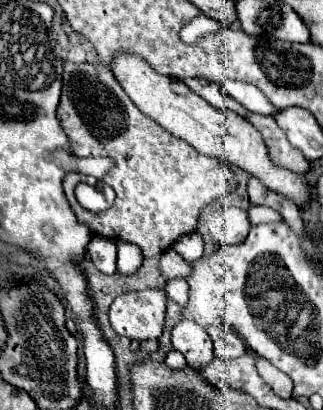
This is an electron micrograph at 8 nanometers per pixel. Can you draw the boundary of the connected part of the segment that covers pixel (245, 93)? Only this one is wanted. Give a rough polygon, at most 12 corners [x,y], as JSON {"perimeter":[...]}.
{"perimeter":[[226,79],[220,89],[252,113],[274,115],[268,98],[251,84]]}

